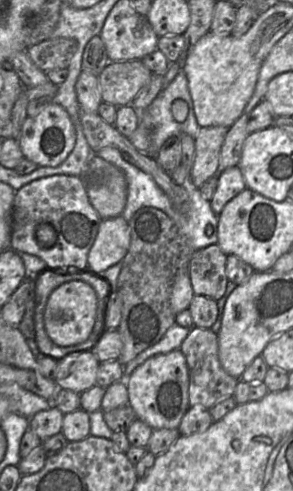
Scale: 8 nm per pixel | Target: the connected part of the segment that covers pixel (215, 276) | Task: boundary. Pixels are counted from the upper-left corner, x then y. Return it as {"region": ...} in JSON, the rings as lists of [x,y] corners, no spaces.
{"region":[[[217,244],[194,251],[188,266],[194,295],[215,301],[224,295],[228,283],[225,272],[226,259],[227,255]]]}

